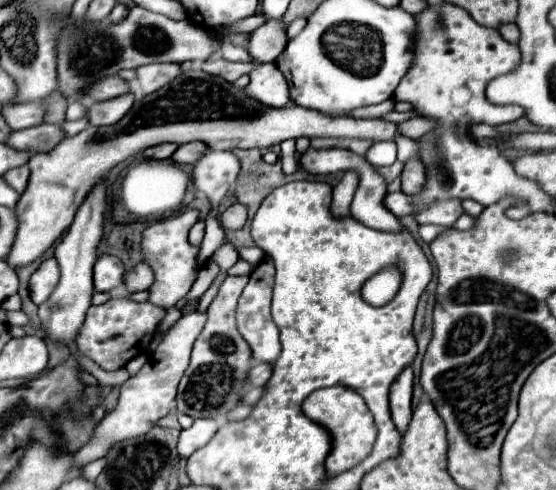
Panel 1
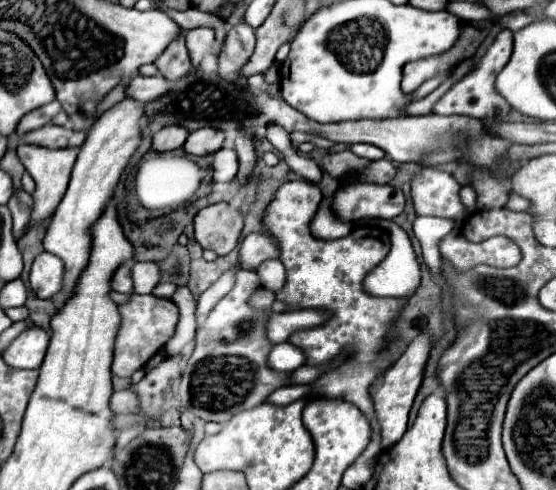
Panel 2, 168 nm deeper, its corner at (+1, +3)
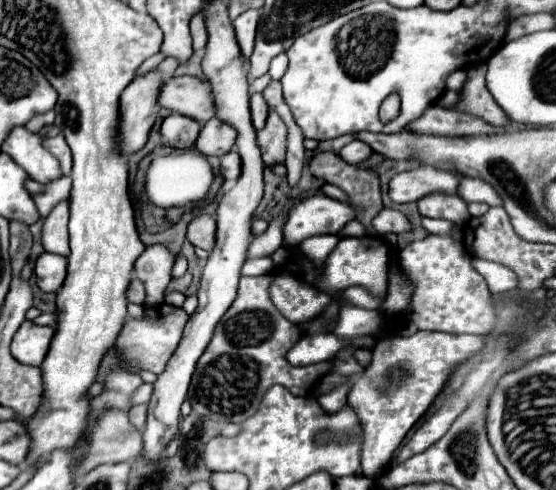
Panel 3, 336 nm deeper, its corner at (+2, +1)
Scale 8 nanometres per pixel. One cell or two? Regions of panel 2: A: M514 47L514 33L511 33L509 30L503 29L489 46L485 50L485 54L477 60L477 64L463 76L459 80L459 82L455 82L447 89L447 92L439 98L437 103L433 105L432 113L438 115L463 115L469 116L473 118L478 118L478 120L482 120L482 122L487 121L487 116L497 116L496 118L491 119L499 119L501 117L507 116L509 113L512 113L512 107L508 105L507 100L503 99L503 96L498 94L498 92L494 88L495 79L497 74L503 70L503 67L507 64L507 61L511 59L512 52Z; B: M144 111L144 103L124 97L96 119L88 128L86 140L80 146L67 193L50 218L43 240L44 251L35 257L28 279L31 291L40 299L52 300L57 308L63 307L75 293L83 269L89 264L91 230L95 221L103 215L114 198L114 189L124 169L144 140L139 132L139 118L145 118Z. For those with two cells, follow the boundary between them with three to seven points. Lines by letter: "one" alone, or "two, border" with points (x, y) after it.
A: one
B: two, border (44, 251), (54, 253), (63, 262), (60, 289), (49, 298)

